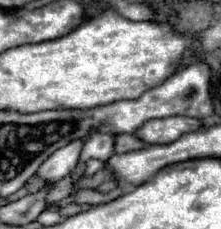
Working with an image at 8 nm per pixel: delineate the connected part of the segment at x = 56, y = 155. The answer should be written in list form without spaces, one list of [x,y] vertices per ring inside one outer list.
[[[87,138],[73,140],[73,142],[69,142],[67,146],[59,148],[57,152],[53,152],[53,154],[41,164],[37,176],[45,178],[47,182],[59,182],[61,178],[65,178],[65,176],[77,166],[79,152],[81,152],[85,140],[87,140]]]

